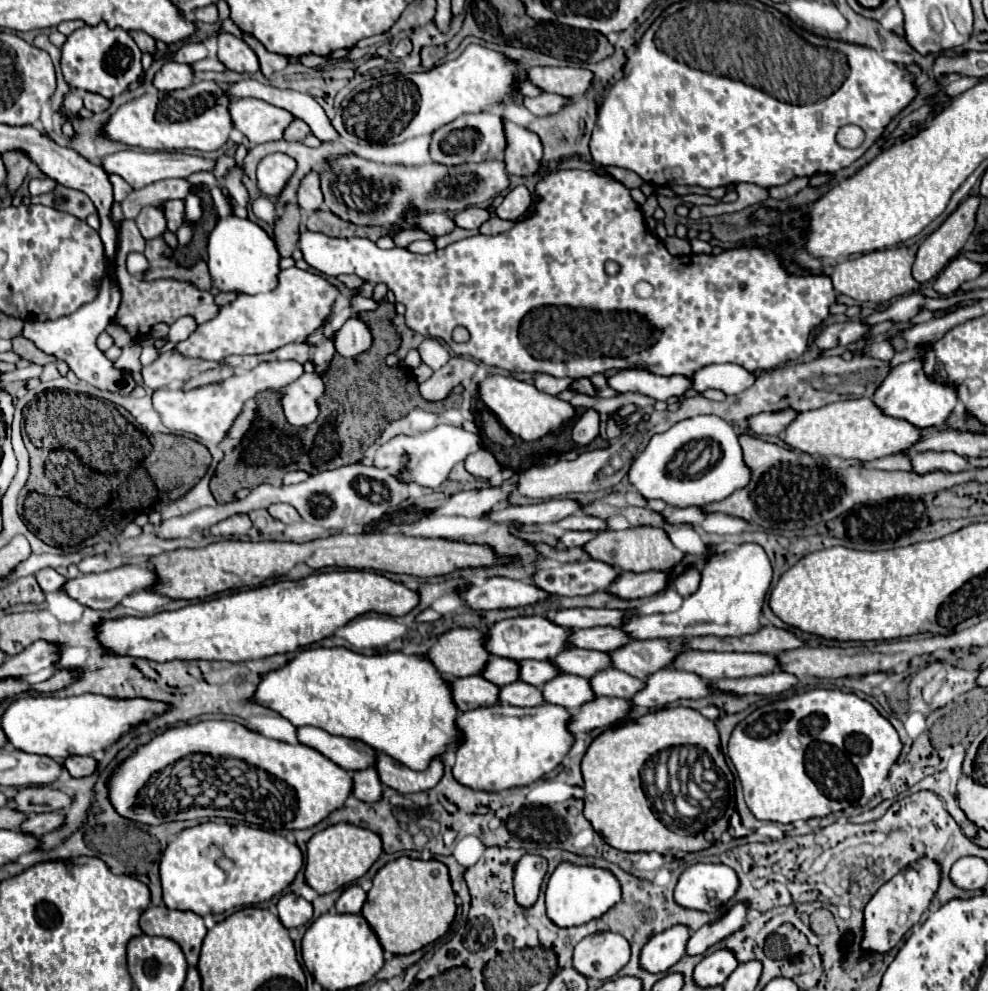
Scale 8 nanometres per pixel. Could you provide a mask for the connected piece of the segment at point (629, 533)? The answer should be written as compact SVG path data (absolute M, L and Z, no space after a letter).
M648 525L630 527L630 529L624 529L624 531L600 531L592 541L588 541L584 545L584 551L592 559L610 561L610 565L618 565L620 569L634 571L634 573L652 571L652 569L668 571L672 565L676 565L684 557L684 553L672 545L672 541L668 539L664 529L648 527Z

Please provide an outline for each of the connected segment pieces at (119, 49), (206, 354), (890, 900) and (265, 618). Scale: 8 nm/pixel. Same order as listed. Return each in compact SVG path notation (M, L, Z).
M100 23L96 27L86 25L68 35L66 43L62 45L62 73L70 87L98 93L102 97L116 97L142 75L144 69L140 57L142 51L128 35L128 31L120 27L108 29L106 23Z
M290 267L280 273L278 289L260 295L238 295L234 303L220 309L218 317L198 325L198 329L176 349L184 357L200 357L208 361L222 361L228 355L256 355L268 353L294 341L302 341L320 329L334 313L338 287L322 275Z
M924 857L922 861L916 861L914 865L902 869L888 883L884 883L864 907L864 937L860 941L860 949L864 953L888 953L928 909L938 889L938 881L938 863Z
M332 571L332 573L314 573L314 575L308 575L300 581L278 581L274 585L264 585L264 587L256 587L256 589L250 589L250 591L238 591L238 593L230 593L230 595L222 595L222 597L216 597L216 599L210 599L210 601L204 601L204 603L196 603L196 605L188 605L184 609L178 609L178 611L164 611L164 613L156 613L152 617L124 617L124 619L118 619L118 621L102 621L100 625L100 643L110 649L112 653L118 653L118 655L132 655L132 657L144 657L144 659L152 659L152 661L172 661L172 659L184 659L184 661L190 661L190 659L208 659L208 661L250 661L250 659L264 659L264 657L270 657L270 655L278 655L278 653L292 653L300 647L306 647L310 643L316 643L316 641L322 641L326 637L330 637L338 627L346 625L348 621L352 621L354 617L358 615L364 615L364 613L380 613L380 615L390 615L390 617L400 617L400 615L406 615L410 613L416 605L418 605L420 597L416 591L408 589L404 583L398 583L398 581L392 581L384 575L378 575L374 571Z

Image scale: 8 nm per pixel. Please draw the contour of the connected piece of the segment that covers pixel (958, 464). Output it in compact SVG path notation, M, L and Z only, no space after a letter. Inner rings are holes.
M922 451L912 455L912 465L916 473L928 473L930 469L942 469L946 473L956 473L968 469L964 457L950 451Z

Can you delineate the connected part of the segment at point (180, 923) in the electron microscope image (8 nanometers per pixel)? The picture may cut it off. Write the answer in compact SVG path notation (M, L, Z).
M166 905L148 907L140 917L140 927L146 935L168 937L176 941L190 967L196 967L200 945L206 937L206 925L200 915L192 911L172 911Z

